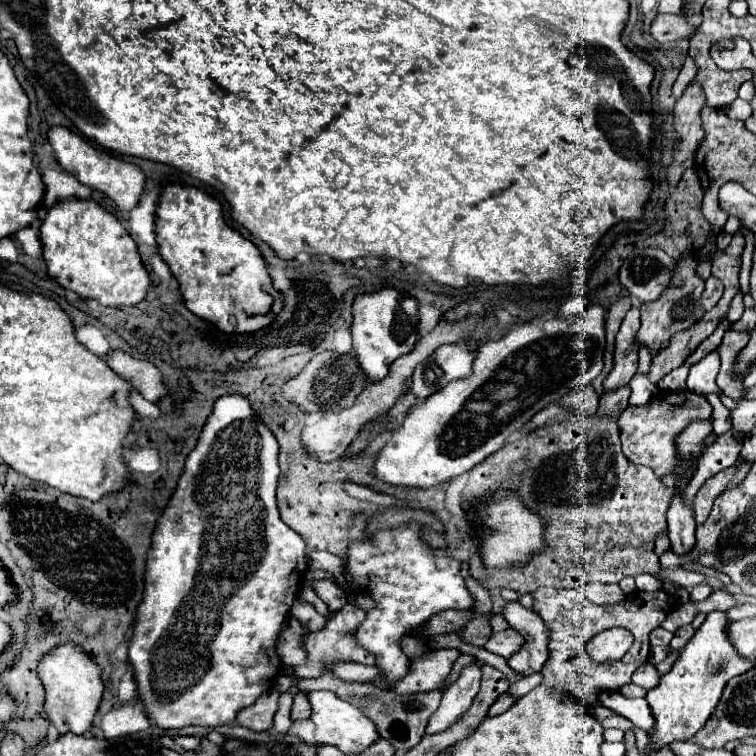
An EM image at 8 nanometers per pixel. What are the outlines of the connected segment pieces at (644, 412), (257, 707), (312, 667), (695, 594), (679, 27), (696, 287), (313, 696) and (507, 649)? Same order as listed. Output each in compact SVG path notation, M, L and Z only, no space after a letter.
M688 390L684 392L666 392L656 396L650 404L634 408L628 406L620 414L620 442L622 442L622 452L628 456L632 464L644 464L652 468L658 476L666 474L678 474L678 468L684 468L682 458L676 448L676 438L678 434L694 420L706 420L712 416L712 406L706 400L706 396L692 394Z
M276 690L270 692L270 696L262 696L254 702L254 706L242 710L238 714L238 724L240 726L246 726L250 730L270 730L272 728L272 718L276 714L276 708L278 708L278 702L276 702Z
M344 606L338 614L334 614L328 620L328 626L322 632L308 632L304 636L304 650L308 652L308 662L302 666L293 667L293 673L298 678L316 678L318 674L324 674L328 670L328 666L332 662L342 662L342 660L350 660L350 662L358 662L358 664L372 664L374 656L370 656L364 648L358 648L354 644L354 628L358 628L358 622L364 620L364 610L356 608L356 606Z
M700 582L698 586L694 586L694 588L692 588L690 598L692 598L692 600L696 600L696 602L702 602L702 600L706 600L706 598L708 598L712 592L714 592L714 588L712 588L710 584Z
M658 14L652 22L652 36L656 42L672 42L678 38L692 38L696 34L696 26L690 26L682 14Z
M690 276L686 284L680 284L678 288L670 288L670 292L666 292L666 296L660 296L656 302L644 304L640 310L642 326L634 336L634 342L638 344L638 348L648 348L650 356L656 356L660 354L660 350L664 350L670 344L670 338L674 334L684 332L690 326L694 326L698 320L702 320L702 316L706 314L700 302L702 292L704 292L704 282L700 282L698 276Z
M308 692L308 700L312 704L310 720L316 724L316 732L314 732L316 742L332 744L344 754L360 754L380 740L376 724L370 718L366 718L362 710L352 706L350 702L340 700L332 692Z
M510 628L510 630L504 630L504 632L492 634L484 648L494 652L494 654L498 654L498 656L510 658L512 654L516 654L522 648L522 644L524 644L524 636Z

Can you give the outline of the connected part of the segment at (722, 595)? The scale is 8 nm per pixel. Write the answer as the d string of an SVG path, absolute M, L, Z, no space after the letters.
M720 588L718 592L714 592L714 596L710 596L708 604L710 604L710 610L718 610L718 608L728 610L728 608L736 606L736 600L734 600L734 596L726 588Z

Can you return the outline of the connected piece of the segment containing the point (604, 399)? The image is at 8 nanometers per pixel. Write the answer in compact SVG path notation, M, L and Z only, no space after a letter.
M622 386L618 390L612 390L608 394L602 394L600 396L600 406L598 406L598 416L610 416L616 412L622 412L626 406L628 406L628 396L630 396L630 388L628 386Z

